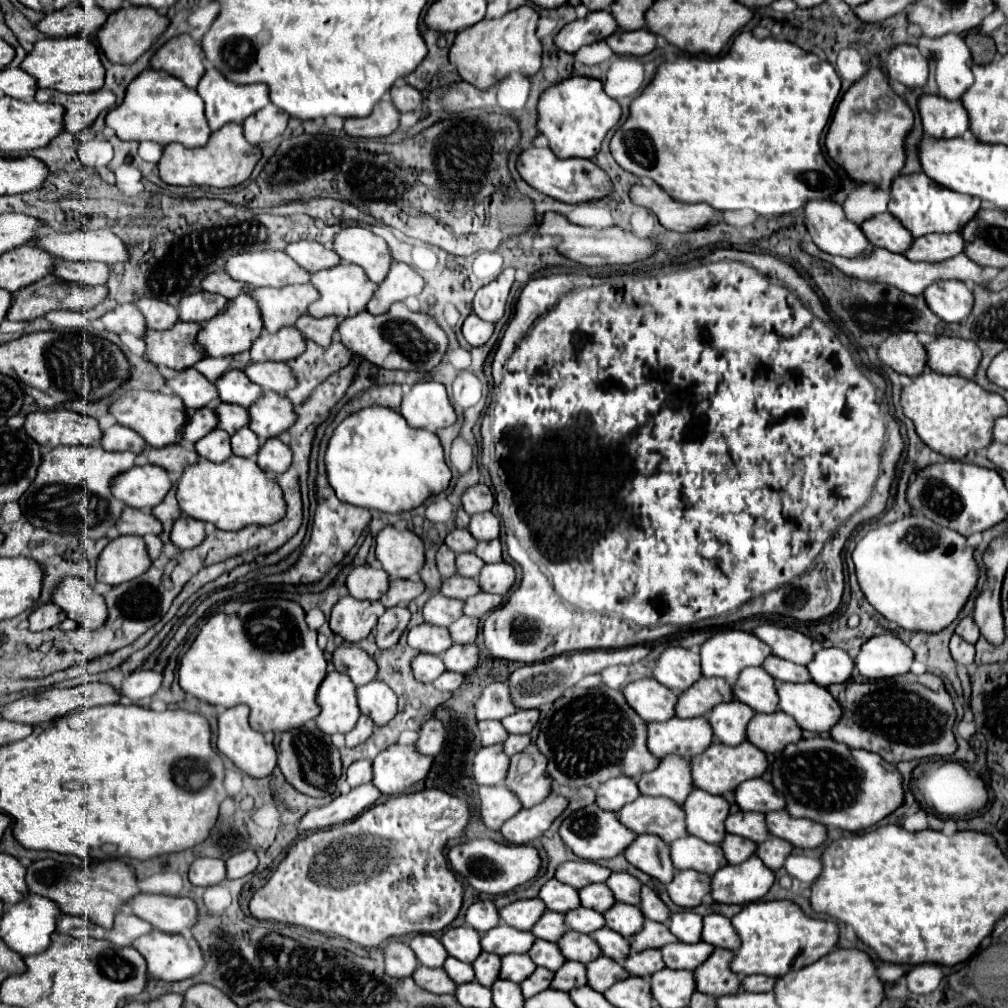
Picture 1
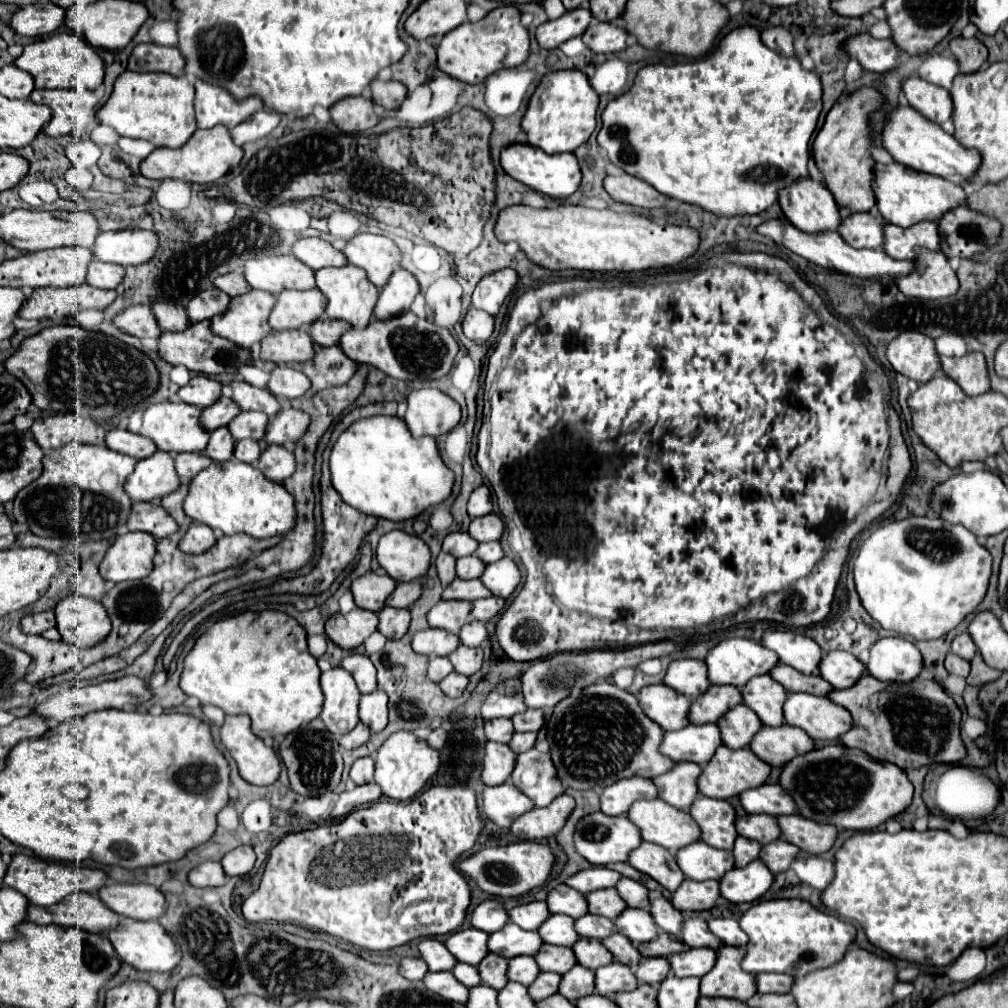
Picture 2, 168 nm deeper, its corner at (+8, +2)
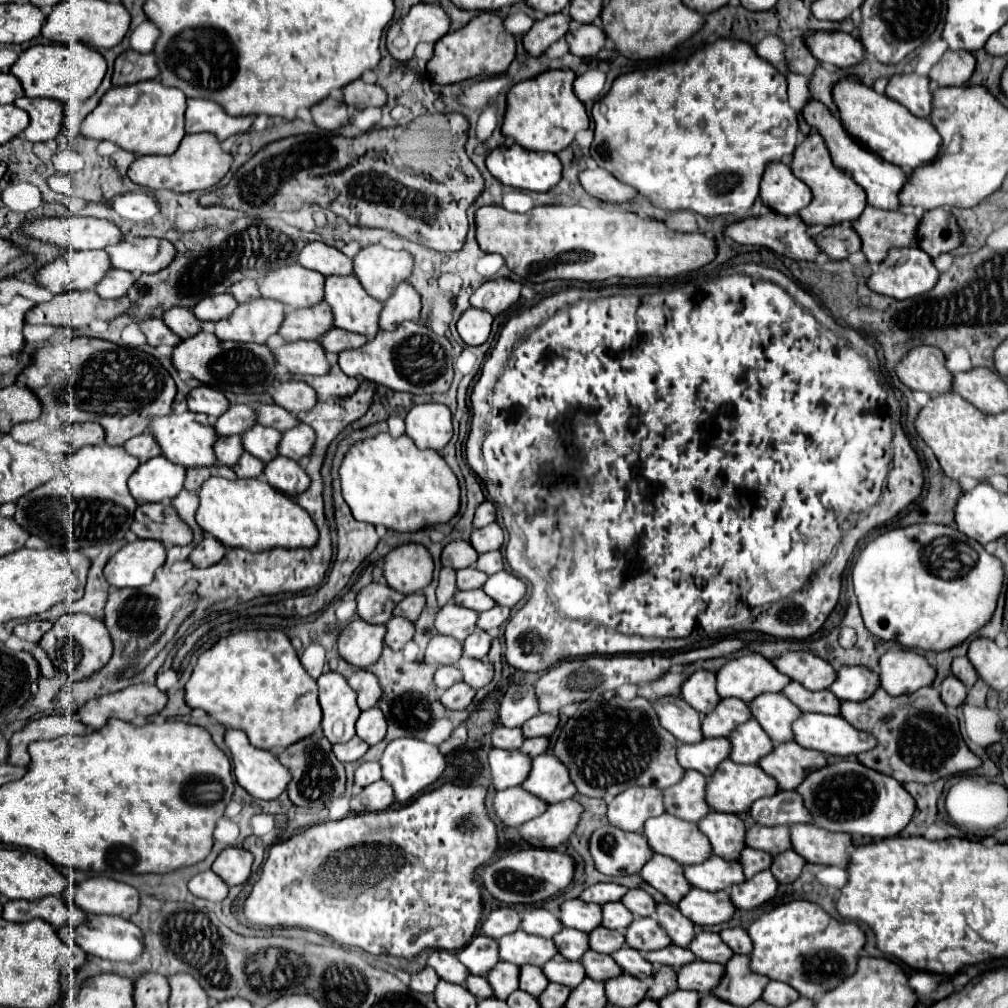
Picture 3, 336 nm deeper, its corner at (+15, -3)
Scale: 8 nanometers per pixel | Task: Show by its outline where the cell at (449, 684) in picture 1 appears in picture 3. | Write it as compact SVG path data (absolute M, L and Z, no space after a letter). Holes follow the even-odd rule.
M455 683L453 687L445 689L441 693L441 703L447 709L465 709L475 695L475 689L471 689L467 683Z

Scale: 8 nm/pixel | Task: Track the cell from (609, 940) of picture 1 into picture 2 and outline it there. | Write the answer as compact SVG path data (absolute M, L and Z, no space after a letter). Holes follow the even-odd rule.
M618 932L612 934L610 938L602 940L602 944L614 954L614 960L616 960L616 962L622 962L622 964L630 966L632 970L636 970L636 966L638 966L640 960L642 960L642 954L632 946L632 942L630 942L626 936L618 934Z

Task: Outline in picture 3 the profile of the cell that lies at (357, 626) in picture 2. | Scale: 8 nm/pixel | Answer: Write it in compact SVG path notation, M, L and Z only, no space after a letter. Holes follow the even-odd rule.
M355 617L351 619L337 637L339 655L353 667L369 667L379 659L383 649L385 625L369 625L367 621Z

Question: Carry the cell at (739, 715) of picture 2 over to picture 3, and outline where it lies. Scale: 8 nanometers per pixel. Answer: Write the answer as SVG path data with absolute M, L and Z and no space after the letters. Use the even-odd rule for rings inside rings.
M753 717L737 725L737 729L729 735L729 743L731 743L729 757L735 763L757 763L763 755L767 755L773 749L773 741Z

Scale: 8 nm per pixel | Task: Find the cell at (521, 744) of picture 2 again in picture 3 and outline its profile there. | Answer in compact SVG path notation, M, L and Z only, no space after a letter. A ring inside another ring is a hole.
M535 737L535 739L525 739L525 743L521 745L521 753L529 755L529 757L535 757L535 755L541 755L545 753L549 747L549 739L547 737Z

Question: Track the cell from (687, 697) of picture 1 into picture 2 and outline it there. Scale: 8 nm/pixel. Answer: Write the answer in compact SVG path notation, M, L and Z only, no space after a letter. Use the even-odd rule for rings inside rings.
M710 686L706 694L692 702L690 722L708 724L718 722L726 710L742 704L742 692L736 686Z

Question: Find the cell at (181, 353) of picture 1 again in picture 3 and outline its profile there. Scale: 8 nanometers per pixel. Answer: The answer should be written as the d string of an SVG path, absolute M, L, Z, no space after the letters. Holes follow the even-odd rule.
M199 331L197 335L181 341L175 345L171 355L173 367L177 371L191 373L203 385L209 385L219 391L233 391L233 393L263 393L267 389L267 381L275 381L275 359L265 345L257 343L233 343L233 341L219 341L213 333Z

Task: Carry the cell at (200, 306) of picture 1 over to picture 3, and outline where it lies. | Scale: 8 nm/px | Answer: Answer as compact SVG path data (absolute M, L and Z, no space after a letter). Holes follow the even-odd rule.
M221 293L221 295L211 295L211 297L205 297L203 301L199 301L195 305L193 313L199 321L217 321L217 319L229 317L235 307L237 307L237 301L233 299L233 295Z

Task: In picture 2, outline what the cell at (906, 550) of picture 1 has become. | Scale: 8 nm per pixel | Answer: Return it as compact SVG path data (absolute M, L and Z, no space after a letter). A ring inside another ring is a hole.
M910 516L900 522L880 526L854 558L854 582L862 606L884 628L914 640L938 640L954 630L966 616L976 612L984 600L992 576L992 556L964 526L948 524L940 518Z

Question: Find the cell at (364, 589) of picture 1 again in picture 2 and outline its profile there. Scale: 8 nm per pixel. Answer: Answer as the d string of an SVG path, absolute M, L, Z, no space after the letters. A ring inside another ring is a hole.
M368 572L352 582L352 594L356 604L372 612L380 612L386 606L386 600L394 592L394 588L396 582L388 574L378 576L374 572Z

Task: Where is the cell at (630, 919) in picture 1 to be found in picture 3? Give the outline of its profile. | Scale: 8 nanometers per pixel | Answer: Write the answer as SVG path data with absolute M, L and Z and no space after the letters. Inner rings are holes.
M637 917L625 931L625 943L641 953L663 949L671 943L655 917Z

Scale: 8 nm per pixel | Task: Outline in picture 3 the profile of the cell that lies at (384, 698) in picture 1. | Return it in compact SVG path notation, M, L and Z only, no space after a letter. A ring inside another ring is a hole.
M371 707L367 711L361 711L361 715L357 719L357 735L365 743L369 743L369 745L379 743L385 737L385 729L387 729L385 715L379 707Z

